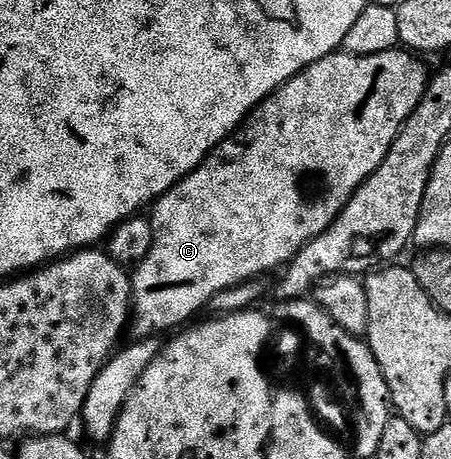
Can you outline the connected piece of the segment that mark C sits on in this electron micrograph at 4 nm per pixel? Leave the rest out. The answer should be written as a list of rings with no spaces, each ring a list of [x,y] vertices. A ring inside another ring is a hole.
[[[394,49],[375,53],[374,55],[350,55],[334,53],[307,65],[295,77],[291,77],[279,89],[272,91],[250,115],[244,123],[229,135],[216,149],[199,164],[187,178],[178,181],[175,186],[152,204],[151,222],[153,224],[153,240],[147,257],[136,264],[131,275],[133,285],[133,301],[131,304],[131,331],[137,339],[164,336],[164,331],[172,332],[181,329],[190,322],[192,315],[197,315],[208,308],[211,297],[215,293],[223,293],[223,289],[231,289],[235,285],[247,282],[248,279],[265,277],[268,271],[284,268],[307,246],[312,239],[319,237],[343,213],[343,209],[351,201],[351,197],[383,165],[383,157],[387,157],[387,149],[395,141],[399,129],[415,113],[419,101],[423,97],[425,87],[431,78],[430,72],[425,72],[422,60],[416,54],[405,49]]]

